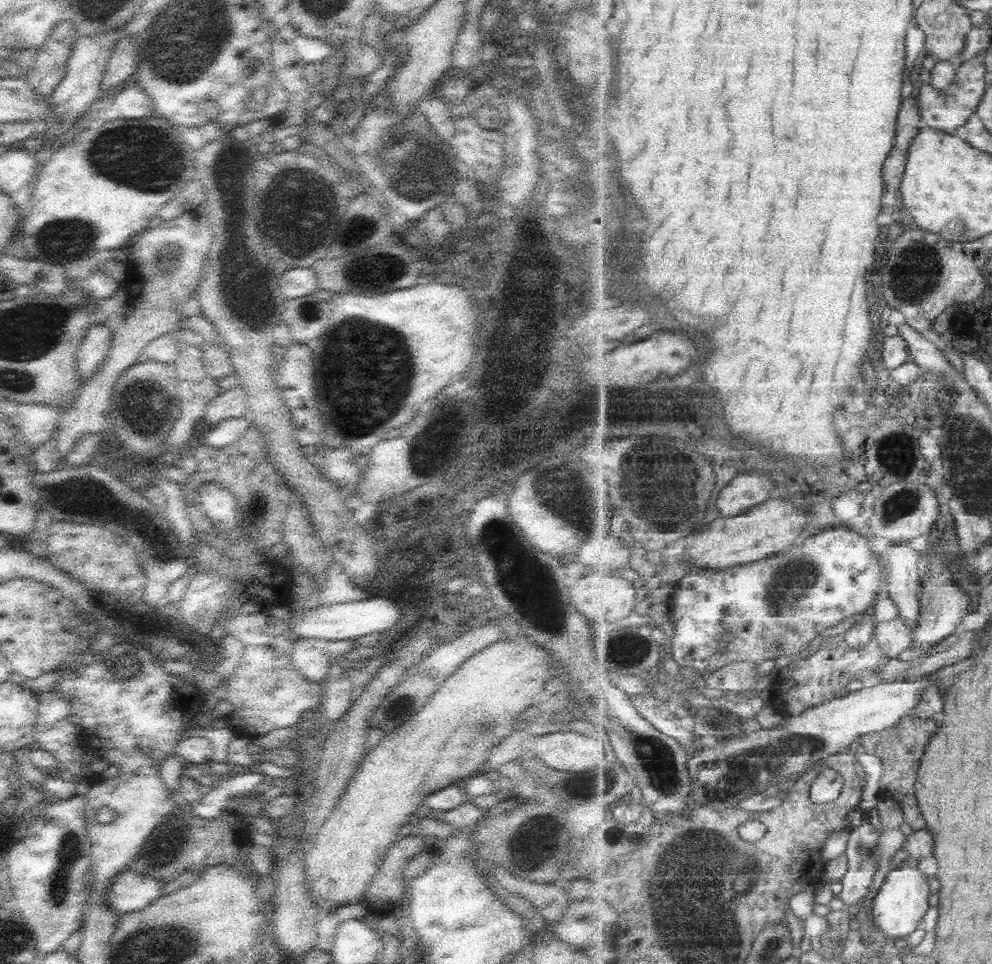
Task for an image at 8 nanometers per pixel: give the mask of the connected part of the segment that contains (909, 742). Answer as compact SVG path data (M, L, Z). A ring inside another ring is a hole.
M905 716L896 726L882 732L865 735L859 743L860 748L870 755L876 755L884 764L884 777L881 781L882 791L886 798L894 798L894 802L902 804L907 824L915 831L928 829L926 820L922 818L920 802L916 792L921 765L927 749L934 738L933 734L941 727L941 718L922 718L921 716Z

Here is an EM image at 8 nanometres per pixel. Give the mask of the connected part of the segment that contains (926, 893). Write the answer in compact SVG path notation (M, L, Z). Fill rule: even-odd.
M910 861L903 862L899 868L889 874L886 883L882 886L882 891L876 895L872 922L887 935L892 935L897 939L907 938L920 928L920 924L932 906L930 904L932 895L929 879L919 869L919 864L913 864Z

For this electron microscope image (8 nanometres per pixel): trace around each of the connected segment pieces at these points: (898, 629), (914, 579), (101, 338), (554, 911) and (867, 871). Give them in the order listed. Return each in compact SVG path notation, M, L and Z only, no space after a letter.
M900 618L878 624L875 638L878 638L882 650L892 659L897 659L904 650L915 644L914 630L906 626L906 622Z
M907 543L889 544L882 562L886 562L884 594L897 603L901 616L910 619L917 628L923 605L920 580L929 568L924 551L915 550Z
M92 324L88 336L77 352L77 371L81 382L94 376L110 350L114 340L114 324Z
M498 863L492 864L489 868L494 872L490 872L491 875L500 882L498 887L502 893L518 895L531 902L531 906L541 913L548 923L557 923L568 912L572 902L568 887L562 889L554 883L538 884L521 879L504 870L503 866L498 866Z
M868 821L851 832L849 869L840 881L844 888L838 896L848 906L846 910L870 896L881 861L880 843L879 828Z

